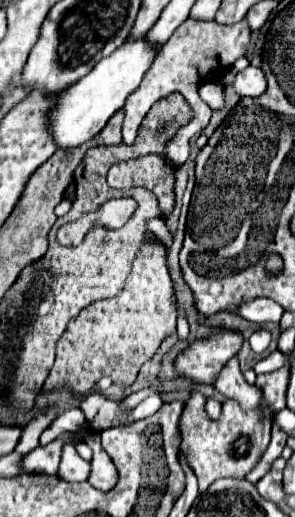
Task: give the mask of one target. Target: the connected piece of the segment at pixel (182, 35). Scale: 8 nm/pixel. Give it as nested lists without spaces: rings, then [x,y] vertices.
[[[192,18],[182,22],[176,28],[176,32],[170,36],[170,40],[160,48],[158,58],[154,58],[154,62],[152,62],[150,70],[146,72],[146,78],[142,78],[142,84],[138,86],[138,90],[134,90],[134,94],[130,94],[130,98],[126,100],[126,106],[124,106],[126,116],[124,116],[124,124],[122,124],[124,142],[126,144],[134,142],[140,122],[142,122],[144,114],[152,108],[154,102],[158,102],[160,98],[164,98],[172,92],[180,92],[186,98],[186,102],[190,104],[190,108],[194,110],[194,118],[186,126],[182,126],[176,132],[176,136],[166,142],[166,148],[164,148],[166,158],[172,164],[180,166],[190,154],[190,138],[200,134],[212,116],[210,106],[198,96],[198,84],[208,76],[208,72],[230,68],[236,58],[246,54],[248,42],[250,42],[250,28],[248,28],[246,20],[240,20],[232,26],[222,26],[214,20],[200,22],[200,20],[192,20]]]

